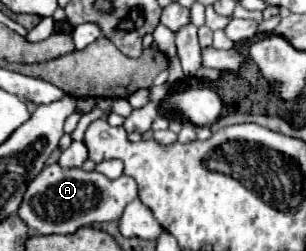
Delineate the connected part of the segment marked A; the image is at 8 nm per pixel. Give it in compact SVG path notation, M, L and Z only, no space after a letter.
M50 164L28 184L18 216L36 234L72 234L80 226L118 220L136 194L136 182L128 176L110 180L96 170L84 172L82 168L60 168L58 164Z

